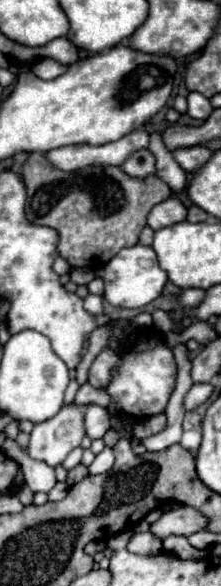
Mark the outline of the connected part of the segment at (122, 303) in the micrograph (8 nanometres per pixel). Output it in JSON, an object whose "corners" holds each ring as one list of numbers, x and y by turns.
{"corners":[[133,245,127,249,121,249,107,265,105,265,105,299,115,307,145,307,151,301,155,301,165,283,167,273,157,265,157,255,153,247,145,245]]}

